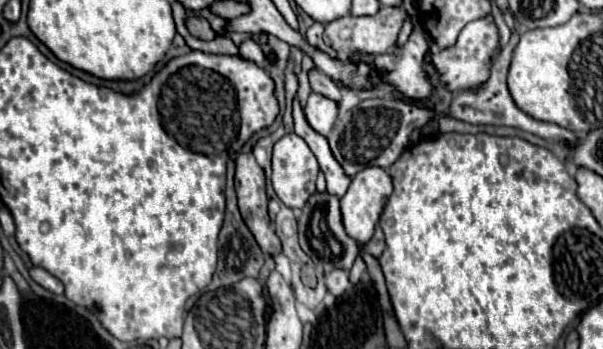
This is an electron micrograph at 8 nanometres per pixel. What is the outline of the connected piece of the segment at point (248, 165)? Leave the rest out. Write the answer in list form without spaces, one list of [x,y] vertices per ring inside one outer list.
[[[240,153],[236,157],[236,193],[242,219],[260,249],[268,255],[278,255],[282,245],[268,219],[268,197],[264,187],[264,169],[256,163],[252,153]]]

